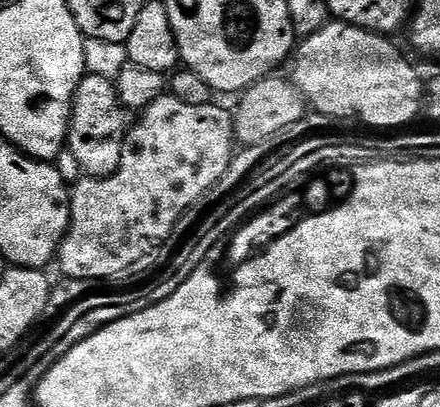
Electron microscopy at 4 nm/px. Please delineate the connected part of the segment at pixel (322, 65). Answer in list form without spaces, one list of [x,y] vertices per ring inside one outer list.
[[[331,19],[320,31],[301,38],[293,54],[294,74],[292,80],[313,112],[323,113],[332,119],[359,117],[374,129],[401,130],[419,120],[424,109],[424,81],[418,78],[414,65],[393,45],[389,36],[361,29],[347,21]]]

